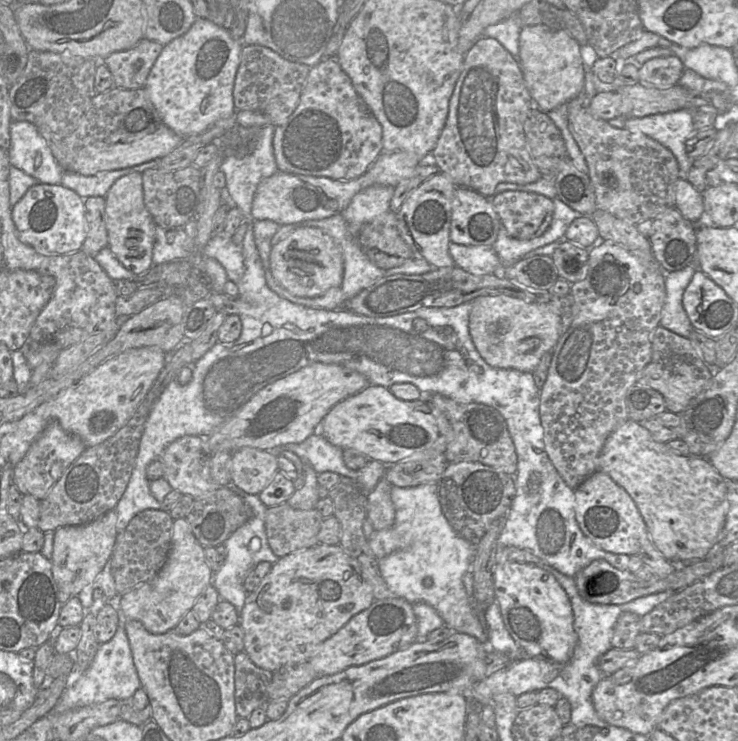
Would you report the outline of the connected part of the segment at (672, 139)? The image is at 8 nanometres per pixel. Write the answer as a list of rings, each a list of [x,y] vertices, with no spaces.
[[[680,109],[645,117],[630,117],[625,119],[622,129],[643,134],[668,148],[678,162],[679,179],[686,180],[694,161],[686,152],[686,142],[695,134],[694,112]]]

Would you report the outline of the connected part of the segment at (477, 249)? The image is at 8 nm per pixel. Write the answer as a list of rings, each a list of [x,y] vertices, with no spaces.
[[[450,243],[449,253],[456,267],[476,275],[502,273],[502,265],[496,252],[489,246],[466,246]]]

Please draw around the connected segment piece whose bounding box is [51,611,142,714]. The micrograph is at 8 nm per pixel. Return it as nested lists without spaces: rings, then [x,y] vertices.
[[[120,611],[120,623],[115,635],[110,641],[100,644],[89,668],[73,678],[72,683],[65,688],[53,707],[52,713],[61,714],[75,708],[102,703],[108,699],[130,701],[136,690],[142,687],[125,632],[125,620]]]

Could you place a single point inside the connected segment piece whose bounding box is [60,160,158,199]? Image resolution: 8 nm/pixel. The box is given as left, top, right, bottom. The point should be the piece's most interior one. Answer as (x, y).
(95, 185)

